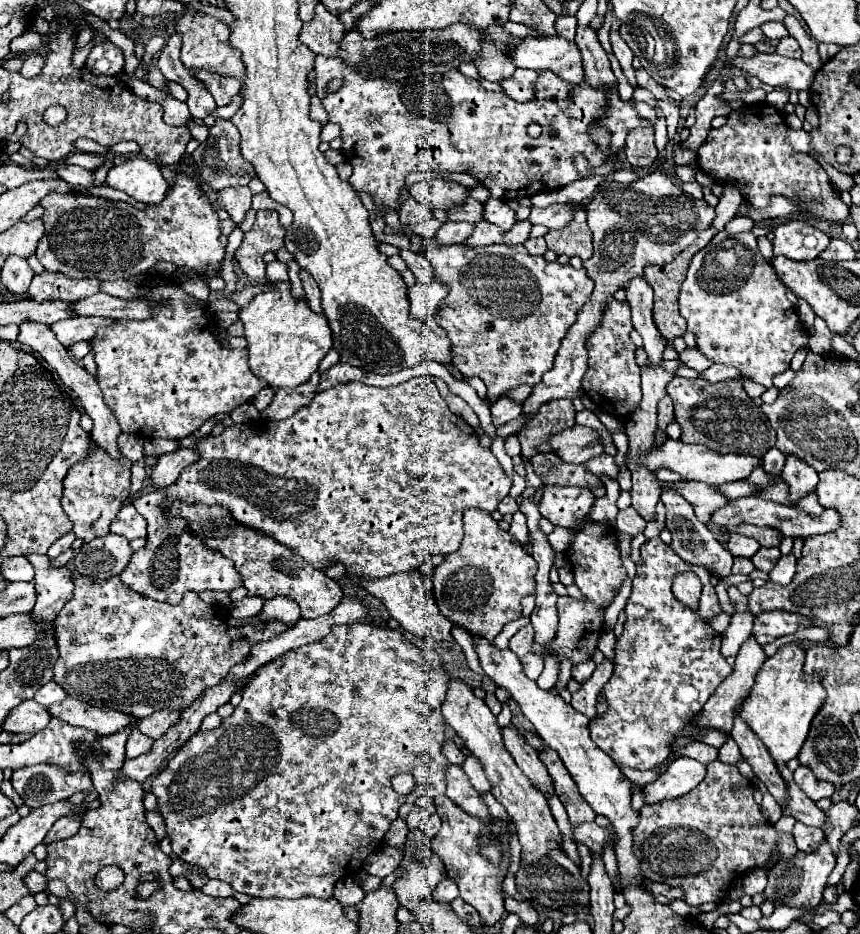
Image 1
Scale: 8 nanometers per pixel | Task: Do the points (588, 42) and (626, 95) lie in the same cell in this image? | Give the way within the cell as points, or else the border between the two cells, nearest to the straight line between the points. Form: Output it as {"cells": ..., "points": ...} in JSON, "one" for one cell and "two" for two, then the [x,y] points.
{"cells":"two","points":[[608,55],[609,61],[611,63],[611,69],[618,81],[617,89]]}

